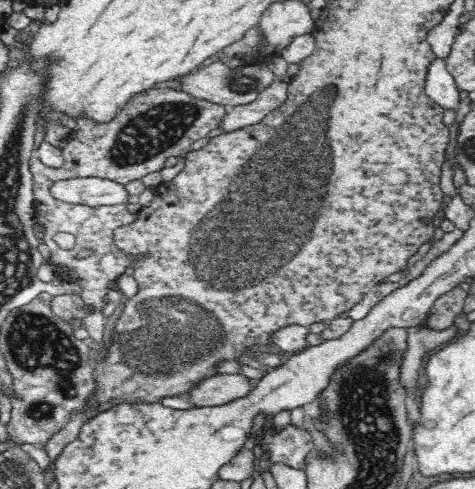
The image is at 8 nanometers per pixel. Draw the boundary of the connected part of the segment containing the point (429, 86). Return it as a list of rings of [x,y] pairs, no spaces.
[[[435,58],[429,64],[425,80],[425,93],[443,109],[459,108],[459,90],[454,77],[446,68],[446,61]]]

